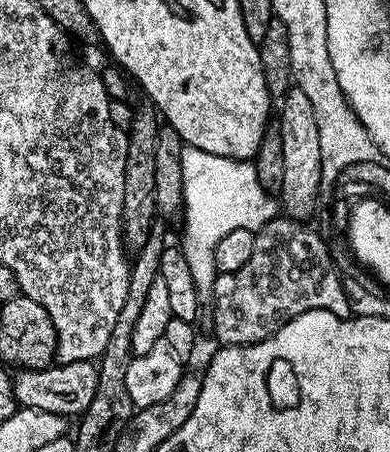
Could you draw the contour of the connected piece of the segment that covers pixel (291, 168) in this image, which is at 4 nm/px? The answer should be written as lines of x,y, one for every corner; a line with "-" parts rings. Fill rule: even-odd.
290,89
280,100
282,111
277,111
280,124
280,141
284,143
284,184
280,191
280,206
285,217
305,223
318,206
318,193
324,189
322,157
320,156
320,128
316,128
316,111
304,92

